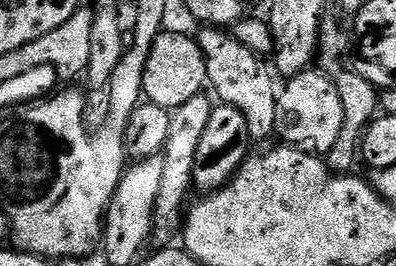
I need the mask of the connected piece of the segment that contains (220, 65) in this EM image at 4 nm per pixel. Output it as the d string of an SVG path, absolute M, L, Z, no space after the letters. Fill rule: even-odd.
M202 28L195 40L207 61L208 88L214 94L217 92L224 104L243 111L243 117L247 119L250 142L265 141L269 136L272 138L277 131L275 111L279 85L273 82L275 73L270 62L268 65L265 62L268 60L262 54L251 51L251 47L239 43L239 39L235 39L232 32L224 28Z

